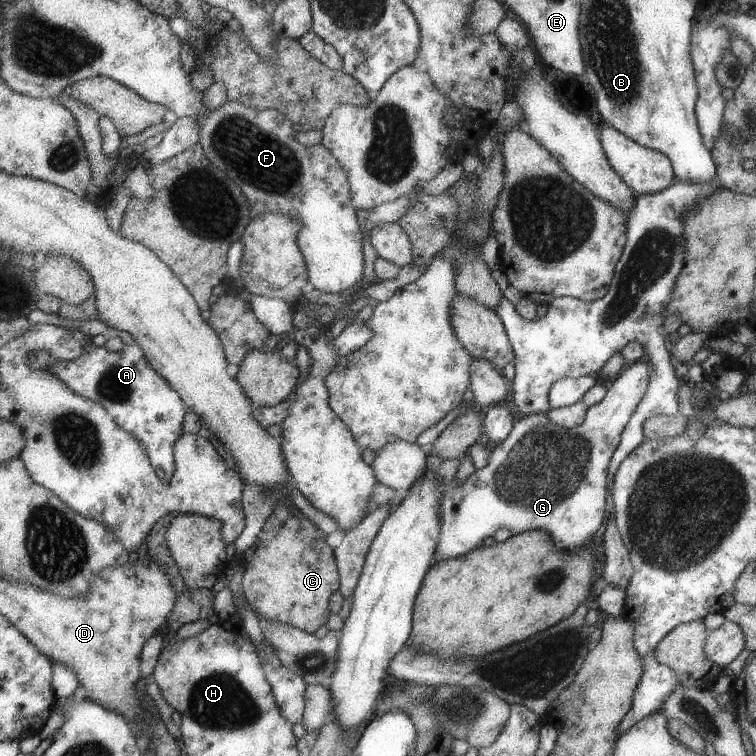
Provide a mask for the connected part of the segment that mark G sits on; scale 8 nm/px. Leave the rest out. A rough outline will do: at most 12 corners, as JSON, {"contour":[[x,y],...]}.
{"contour":[[639,358],[564,429],[525,415],[442,494],[438,560],[503,527],[591,544]]}

